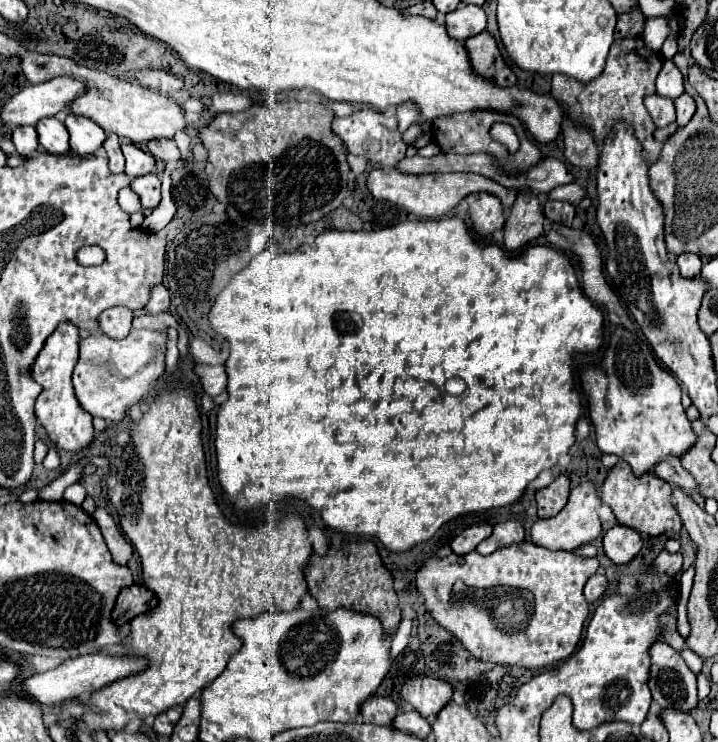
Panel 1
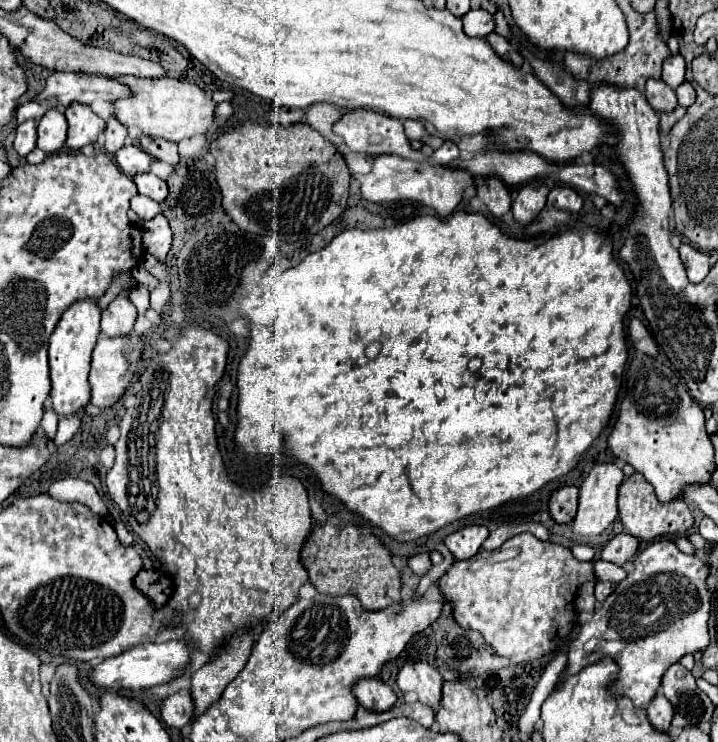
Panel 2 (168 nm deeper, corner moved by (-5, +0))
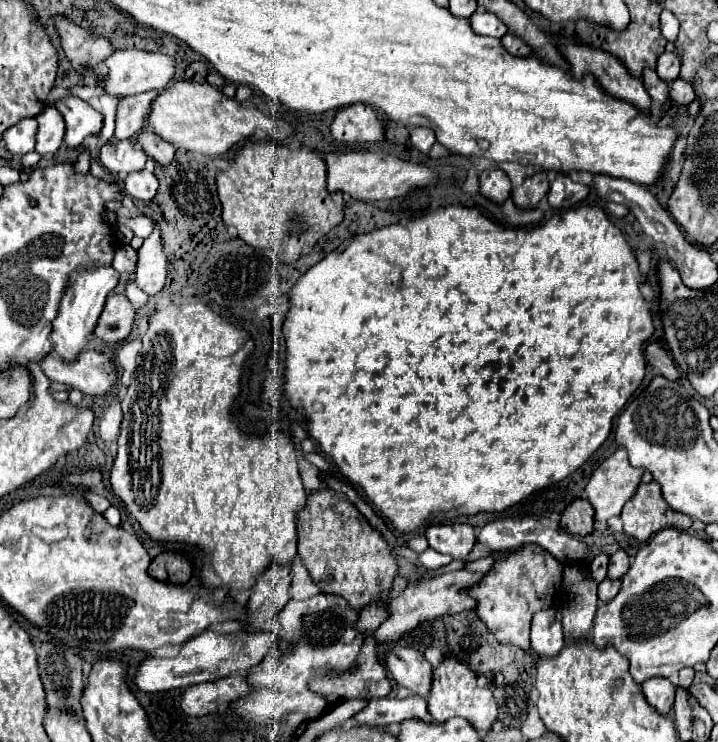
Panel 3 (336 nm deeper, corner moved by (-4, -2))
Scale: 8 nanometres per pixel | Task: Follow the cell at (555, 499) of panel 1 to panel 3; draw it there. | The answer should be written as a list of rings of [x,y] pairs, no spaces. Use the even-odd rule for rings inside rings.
[[[574,500],[564,512],[560,520],[560,528],[568,534],[588,536],[594,532],[594,510],[588,500]]]

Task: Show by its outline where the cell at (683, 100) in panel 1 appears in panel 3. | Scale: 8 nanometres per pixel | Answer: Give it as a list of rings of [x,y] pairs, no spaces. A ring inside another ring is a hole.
[[[676,78],[672,84],[670,84],[670,98],[682,106],[688,106],[696,94],[694,94],[694,88],[690,82],[682,80],[682,78]]]

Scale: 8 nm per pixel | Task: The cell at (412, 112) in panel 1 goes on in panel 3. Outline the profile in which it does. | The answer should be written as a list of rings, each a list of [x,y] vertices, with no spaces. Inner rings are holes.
[[[414,128],[414,134],[412,134],[410,142],[412,142],[422,154],[428,154],[428,150],[432,148],[432,144],[436,142],[434,130],[430,130],[430,128]]]

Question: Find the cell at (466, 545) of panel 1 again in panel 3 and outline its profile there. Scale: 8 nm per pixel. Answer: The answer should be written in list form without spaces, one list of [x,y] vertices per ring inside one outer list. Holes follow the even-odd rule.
[[[452,524],[452,526],[428,526],[426,538],[430,548],[452,558],[466,558],[474,546],[474,528],[470,524]]]

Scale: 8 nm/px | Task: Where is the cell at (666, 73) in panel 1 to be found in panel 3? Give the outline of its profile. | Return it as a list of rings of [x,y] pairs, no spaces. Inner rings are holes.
[[[664,52],[660,58],[658,58],[658,66],[656,66],[656,72],[662,80],[666,82],[672,82],[674,78],[678,78],[680,74],[680,58],[672,52]]]

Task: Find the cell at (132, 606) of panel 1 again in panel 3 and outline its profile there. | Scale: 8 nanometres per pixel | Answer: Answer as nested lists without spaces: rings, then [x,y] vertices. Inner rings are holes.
[[[162,552],[156,556],[148,568],[148,574],[156,580],[170,582],[170,584],[184,584],[192,578],[192,560],[184,554],[176,552]]]

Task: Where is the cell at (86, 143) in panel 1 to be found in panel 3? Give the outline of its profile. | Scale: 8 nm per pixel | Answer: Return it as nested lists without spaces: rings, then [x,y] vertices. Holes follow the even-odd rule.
[[[64,96],[54,100],[52,106],[58,108],[66,122],[66,136],[64,142],[70,148],[78,148],[86,136],[96,134],[102,130],[102,114],[96,112],[88,102],[76,96]]]

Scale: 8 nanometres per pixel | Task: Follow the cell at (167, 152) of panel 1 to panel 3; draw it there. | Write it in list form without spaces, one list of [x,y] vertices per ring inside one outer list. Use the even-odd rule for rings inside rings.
[[[142,130],[138,134],[138,142],[142,146],[142,150],[156,162],[160,162],[162,166],[170,164],[174,158],[174,144],[166,142],[164,138],[160,138],[158,134],[154,134],[152,130]]]

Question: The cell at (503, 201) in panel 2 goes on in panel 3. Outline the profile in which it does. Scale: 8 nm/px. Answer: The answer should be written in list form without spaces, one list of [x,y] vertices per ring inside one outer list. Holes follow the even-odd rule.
[[[488,168],[480,174],[480,194],[502,204],[510,196],[510,178],[502,168]]]

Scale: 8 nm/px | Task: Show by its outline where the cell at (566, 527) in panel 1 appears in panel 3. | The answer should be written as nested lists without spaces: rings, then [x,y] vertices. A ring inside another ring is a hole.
[[[618,448],[594,470],[586,492],[596,510],[596,524],[620,514],[622,506],[632,498],[632,494],[636,494],[642,474],[644,470],[630,466],[624,448]]]

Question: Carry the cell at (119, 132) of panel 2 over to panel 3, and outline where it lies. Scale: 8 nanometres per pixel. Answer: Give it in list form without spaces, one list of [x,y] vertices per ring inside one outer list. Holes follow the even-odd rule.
[[[150,90],[144,94],[124,98],[118,106],[118,112],[116,112],[114,136],[120,140],[128,140],[134,134],[138,134],[144,128],[146,118],[152,112],[152,102],[156,100],[158,94],[160,94],[160,90]]]

